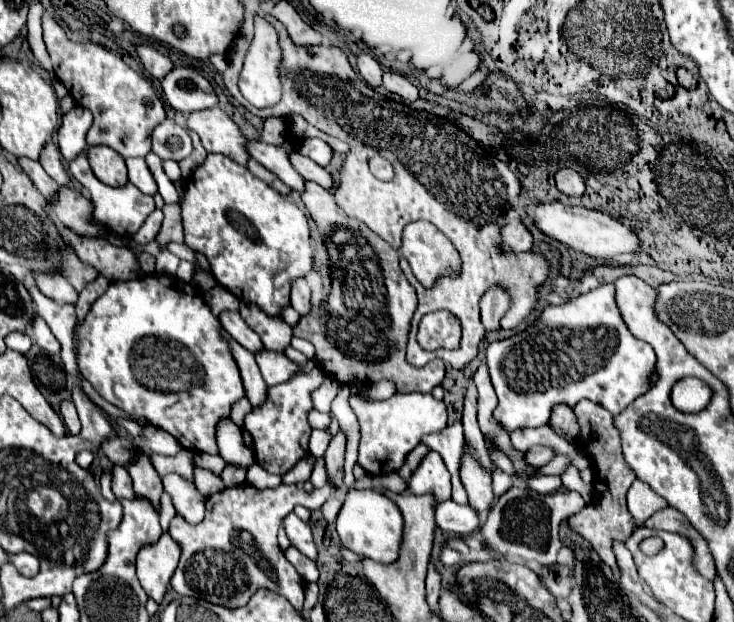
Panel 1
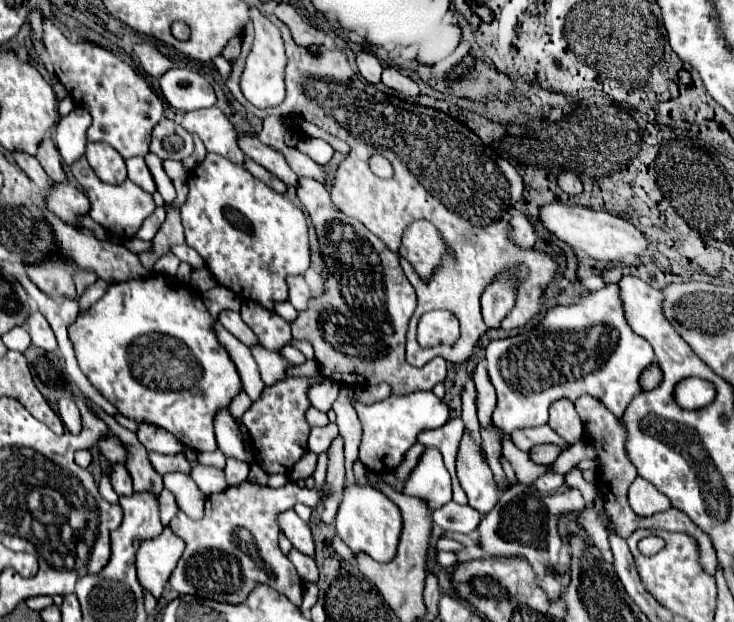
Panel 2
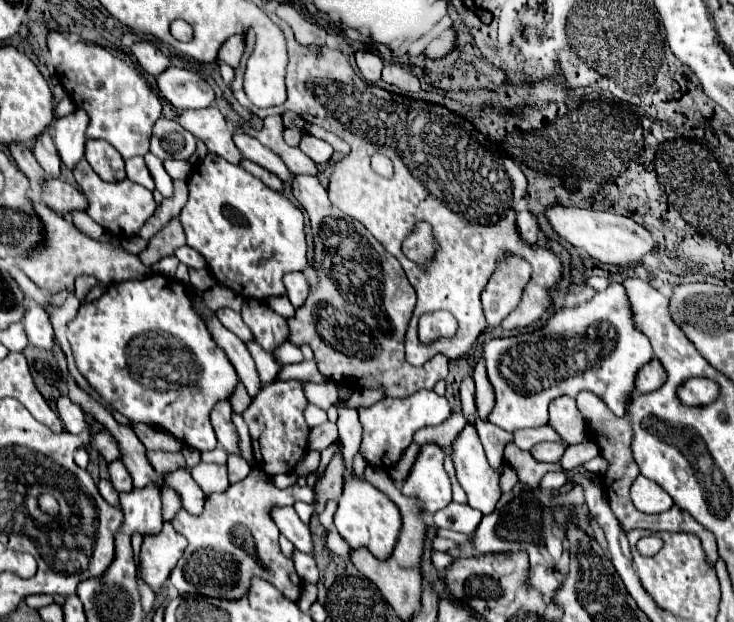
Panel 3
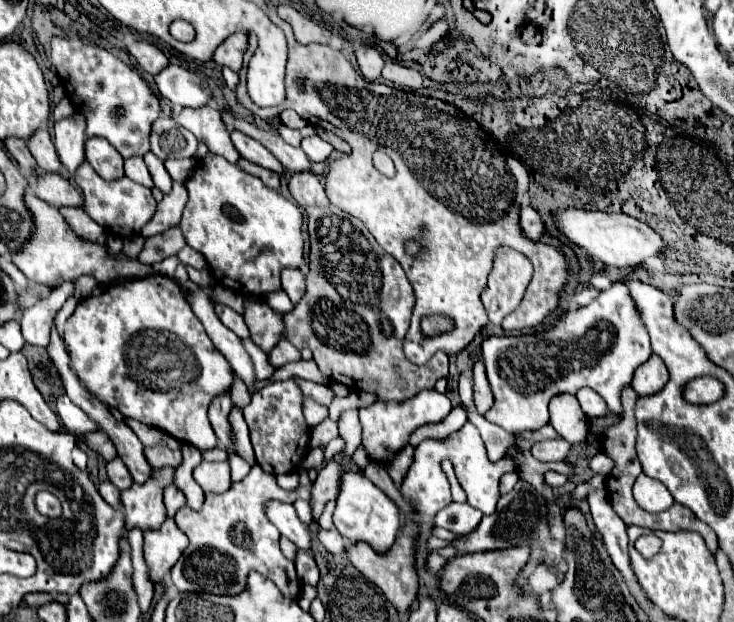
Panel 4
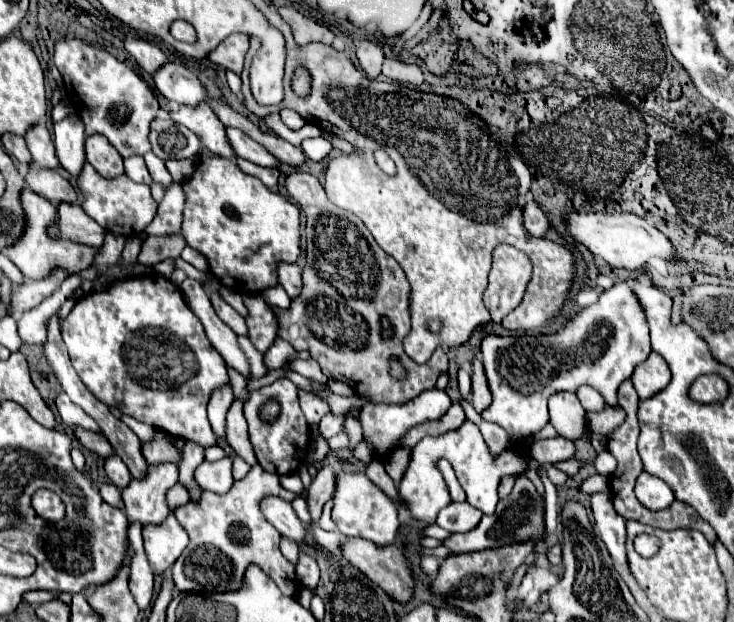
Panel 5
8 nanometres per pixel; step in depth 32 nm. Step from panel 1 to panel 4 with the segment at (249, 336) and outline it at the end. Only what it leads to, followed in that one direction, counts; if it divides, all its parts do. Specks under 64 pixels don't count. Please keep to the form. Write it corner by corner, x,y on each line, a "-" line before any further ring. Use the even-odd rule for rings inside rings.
216,304
216,314
218,314
220,322
222,322
226,328
230,328
238,338
250,338
248,326
244,324
244,318
242,318
238,312
234,312
234,310
228,308
228,306

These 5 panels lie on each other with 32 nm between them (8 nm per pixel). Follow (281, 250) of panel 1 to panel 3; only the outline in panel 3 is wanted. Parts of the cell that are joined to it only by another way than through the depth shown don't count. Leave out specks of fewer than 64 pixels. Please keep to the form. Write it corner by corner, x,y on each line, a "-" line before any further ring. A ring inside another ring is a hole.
208,154
200,164
194,166
194,172
188,180
188,188
188,202
180,212
186,242
190,248
198,250
204,256
208,270
218,280
218,284
234,290
242,298
256,298
260,302
266,302
270,296
284,296
284,274
304,272
308,266
308,246
302,210
296,208
284,194
270,190
242,166
230,164
216,154

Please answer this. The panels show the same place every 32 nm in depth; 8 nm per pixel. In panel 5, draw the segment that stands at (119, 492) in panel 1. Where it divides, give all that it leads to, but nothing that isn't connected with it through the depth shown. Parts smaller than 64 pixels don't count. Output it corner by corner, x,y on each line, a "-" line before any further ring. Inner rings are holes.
112,456
106,460
106,474
110,478
110,482
114,482
118,488
126,488
128,482
132,480
132,474
128,472
128,468
124,466
124,462
120,460
120,456

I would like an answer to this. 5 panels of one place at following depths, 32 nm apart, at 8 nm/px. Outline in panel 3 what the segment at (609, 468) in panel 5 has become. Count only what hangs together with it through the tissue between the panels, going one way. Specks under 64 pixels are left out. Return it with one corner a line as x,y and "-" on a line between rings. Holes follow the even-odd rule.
596,456
594,460
590,460
590,462
586,462
586,464
582,464
586,470
590,470
590,472
594,472
594,474
604,474
606,472
606,468
608,468
608,462
602,458
602,456

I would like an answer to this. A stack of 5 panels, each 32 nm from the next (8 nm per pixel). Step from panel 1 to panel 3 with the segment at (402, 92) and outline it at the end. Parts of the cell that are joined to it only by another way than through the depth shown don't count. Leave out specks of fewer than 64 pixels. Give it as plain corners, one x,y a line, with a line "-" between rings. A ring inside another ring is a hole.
388,62
384,66
382,80
396,86
396,88
400,88
404,94
414,94
414,92
420,90
420,80
414,74
410,74
408,70
404,70
402,66
392,64
392,62

